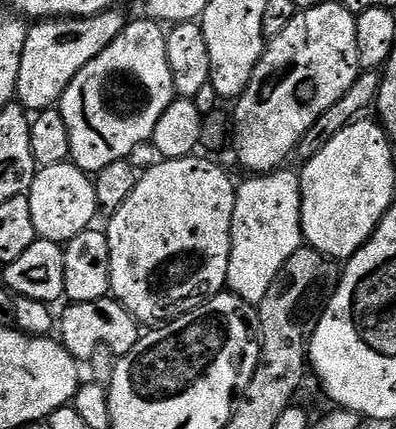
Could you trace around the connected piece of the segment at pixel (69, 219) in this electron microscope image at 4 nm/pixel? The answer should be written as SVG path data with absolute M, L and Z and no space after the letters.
M72 163L47 167L46 169L38 168L27 196L31 203L31 220L35 222L35 231L42 241L64 243L75 239L75 235L79 235L84 229L90 228L96 222L93 220L99 217L93 177Z

